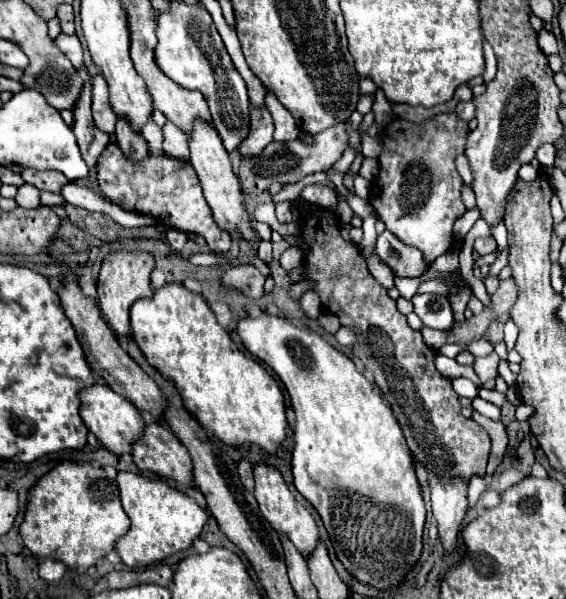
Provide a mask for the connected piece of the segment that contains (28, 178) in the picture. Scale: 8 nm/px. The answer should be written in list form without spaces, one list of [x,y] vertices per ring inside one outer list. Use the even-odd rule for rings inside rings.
[[[26,168],[26,170],[22,170],[22,178],[24,178],[24,182],[34,184],[36,188],[48,190],[48,192],[60,192],[60,186],[64,186],[68,182],[68,178],[56,170],[34,172],[32,168]]]

